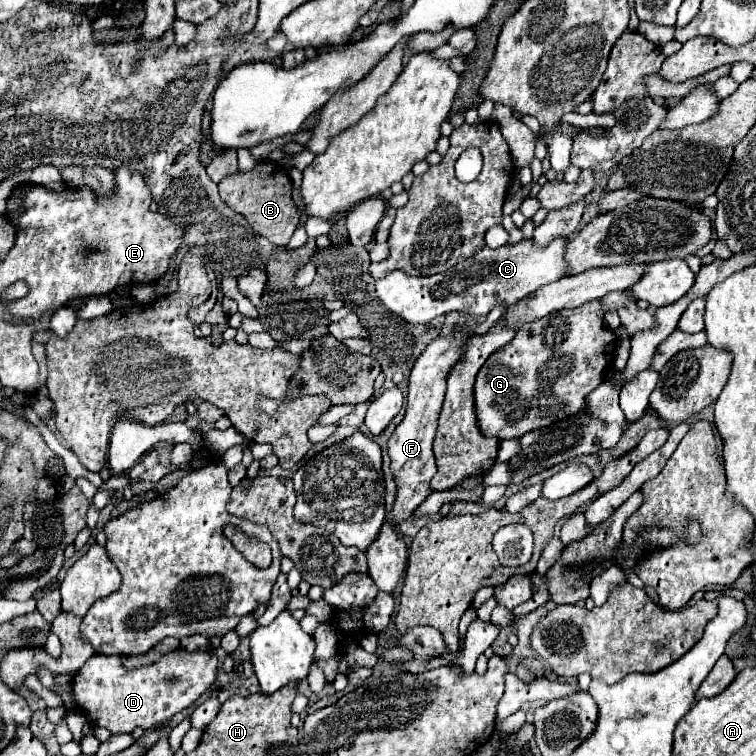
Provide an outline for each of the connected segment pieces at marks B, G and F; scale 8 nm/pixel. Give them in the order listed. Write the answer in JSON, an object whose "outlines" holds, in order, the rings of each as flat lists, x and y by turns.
{"outlines":[[[260,160,254,170,234,172,220,180,220,198,238,214,242,214,254,232,266,236,276,246,286,246,300,224,300,210,292,202,292,182,282,164]],[[588,302,568,312,548,314,538,322,520,330,512,342,504,348,496,350,480,368,474,382,474,408,476,408,476,424,482,434,494,436,498,440,512,440,530,430,550,426,556,420,562,420,570,414,576,414,584,406,586,394,590,394,600,382,604,368,612,358,612,346,616,336,608,330,598,314,598,302]],[[456,324,450,334,444,334,444,336,438,336,436,340,432,340,412,368,410,382,408,382,406,416,396,426,392,438,388,440,388,454,392,460,392,472,394,472,396,484,398,484,396,502,394,502,394,508,390,512,390,524,392,526,406,520,414,512,414,508,432,494,430,480,436,474,432,440,434,440,434,434,438,428,438,416,440,416,442,402,444,402,446,378,448,378,452,366,464,354,464,346,466,346,468,336,470,336,470,328,466,324]]]}

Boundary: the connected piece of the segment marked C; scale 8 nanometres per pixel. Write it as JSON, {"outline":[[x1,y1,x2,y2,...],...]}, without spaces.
{"outline":[[556,236,548,246,536,246,534,238,522,238,518,244,504,244,500,248,484,246,472,258,442,274,418,278,406,276,402,270,394,270,376,280,376,294,390,312,410,324,428,324,436,316,452,310,470,312,474,316,488,314,496,304,508,306,510,302,524,298,524,294,534,292,538,286,552,284,568,276,566,244,568,238]]}

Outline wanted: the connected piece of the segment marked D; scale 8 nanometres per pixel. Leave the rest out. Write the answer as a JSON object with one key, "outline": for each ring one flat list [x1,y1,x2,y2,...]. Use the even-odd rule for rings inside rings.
{"outline":[[172,650,166,652,158,658,158,662,150,664,150,666,142,666,136,670,128,670,122,664,122,656,102,656,102,654,94,654,92,658,86,660,86,664,74,674,72,678,72,692,74,692,74,700,76,700,76,708,84,712,88,722,98,722,98,728,108,728,112,734,124,734,124,732,132,732,134,728,152,728,158,722,166,722,168,718,172,718,176,712,184,710,186,706,190,706,196,698,200,698,200,694,204,694,216,680,216,668,218,668,218,660,214,652,202,652,202,654,192,654,188,650]]}

